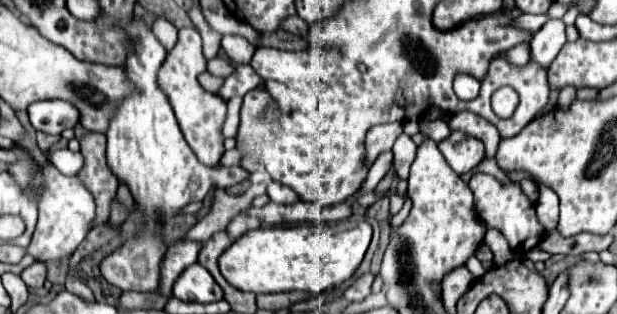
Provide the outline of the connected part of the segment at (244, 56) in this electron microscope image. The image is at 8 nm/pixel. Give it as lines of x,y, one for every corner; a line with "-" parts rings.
225,34
221,38
221,46
231,62
251,62
251,56
255,54
255,46
249,44
243,36
231,36

